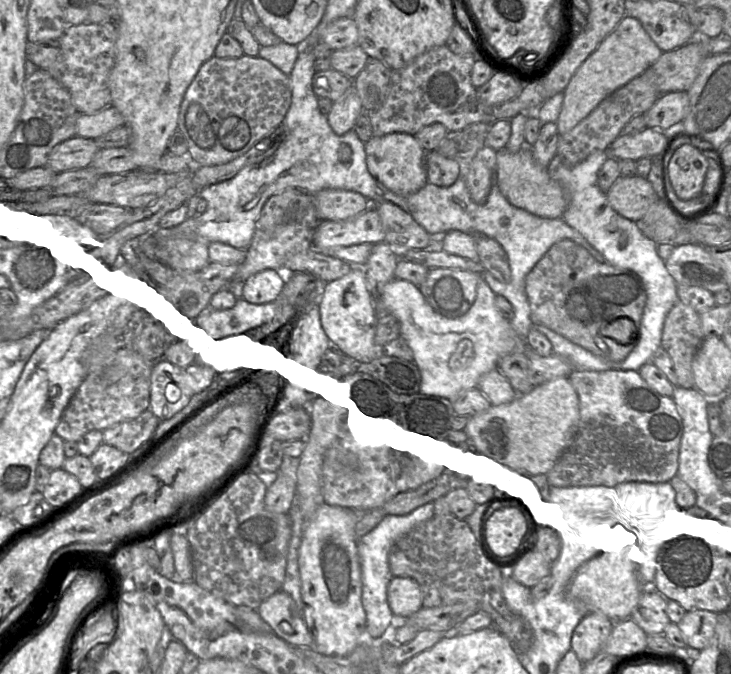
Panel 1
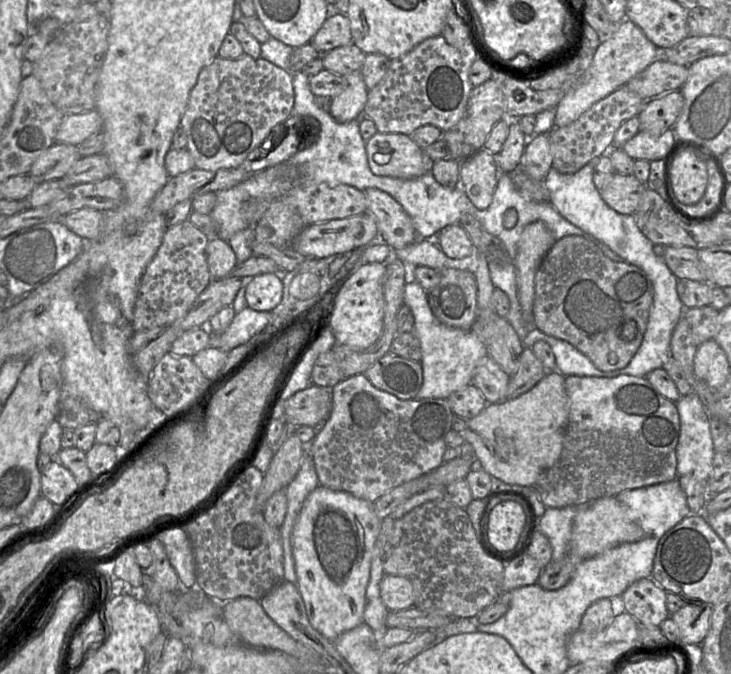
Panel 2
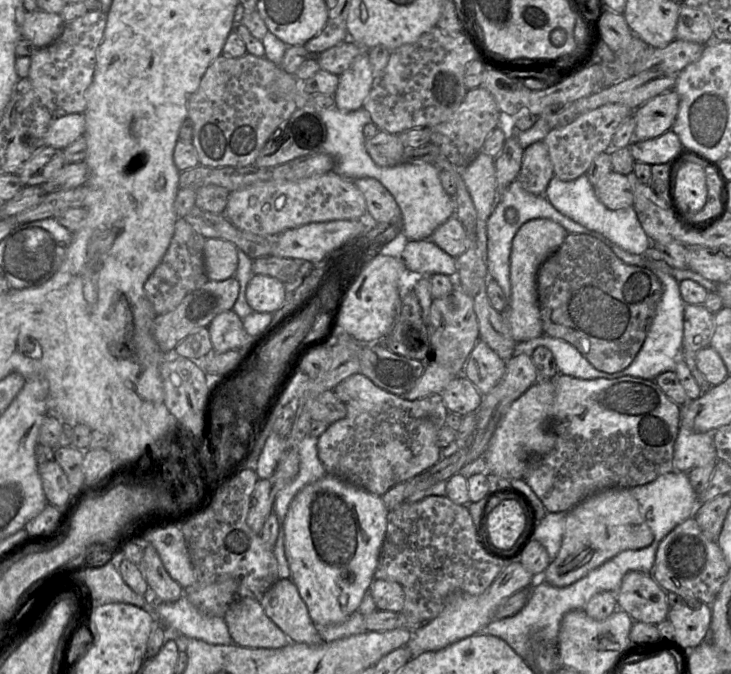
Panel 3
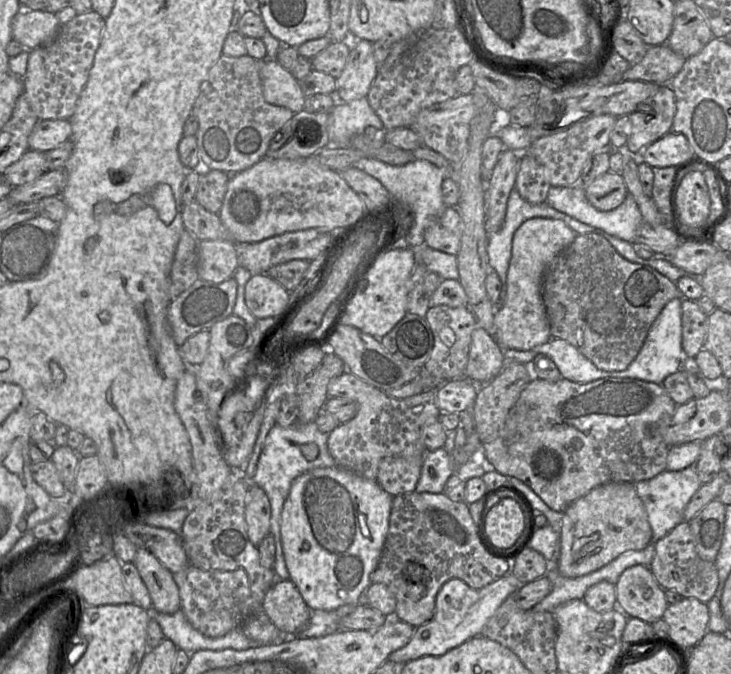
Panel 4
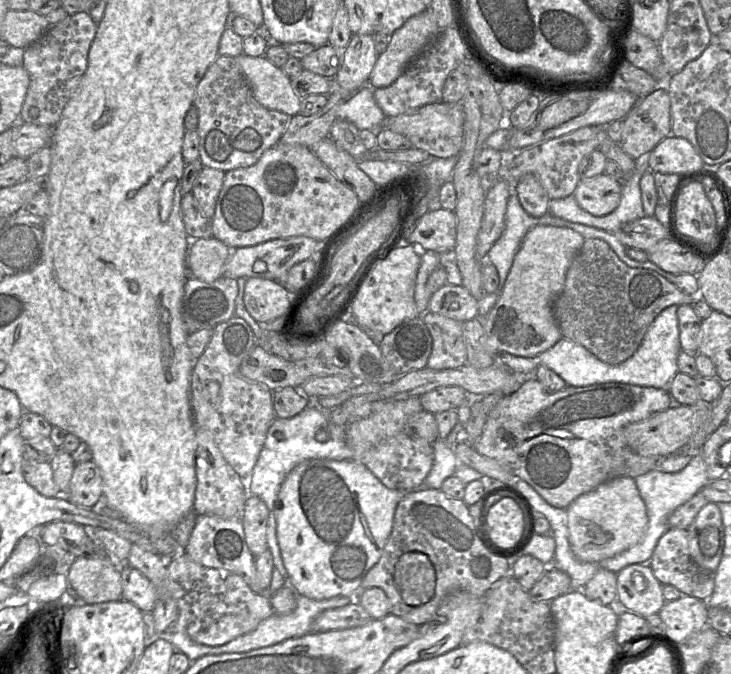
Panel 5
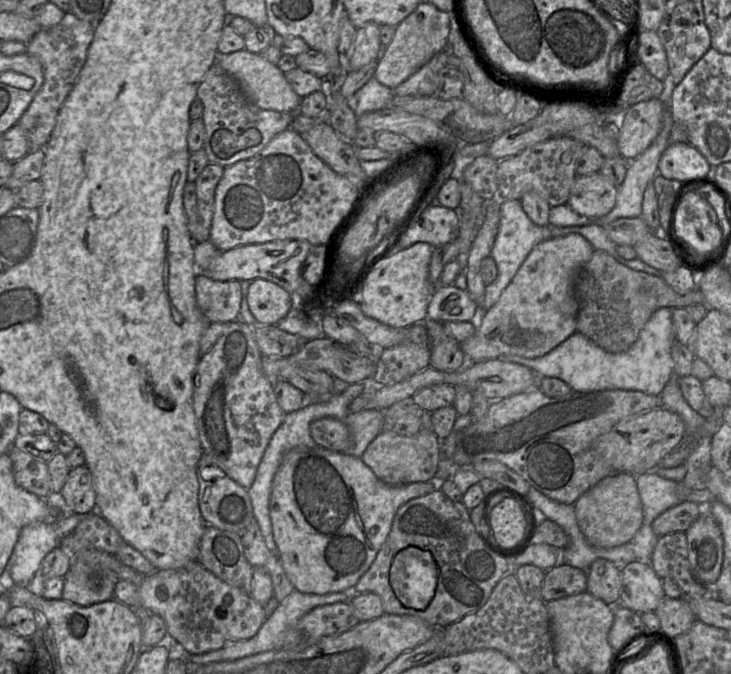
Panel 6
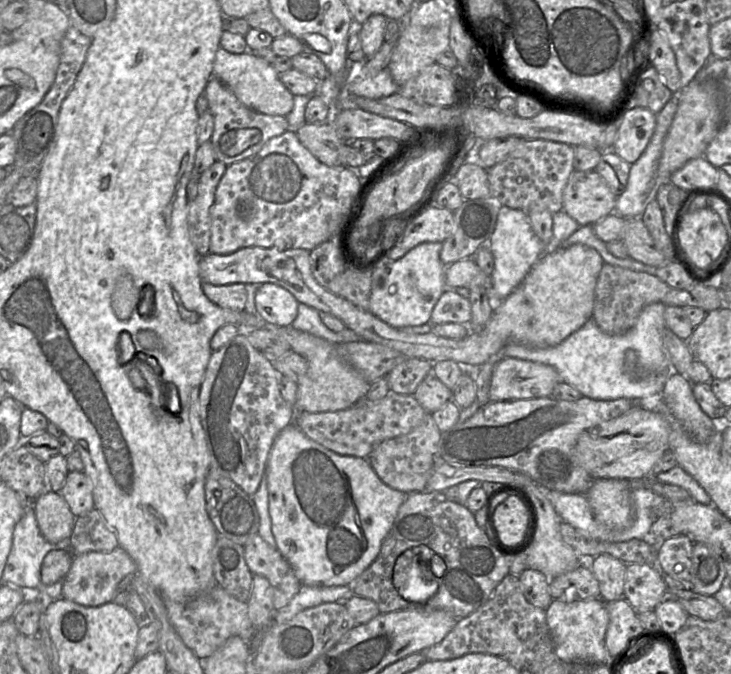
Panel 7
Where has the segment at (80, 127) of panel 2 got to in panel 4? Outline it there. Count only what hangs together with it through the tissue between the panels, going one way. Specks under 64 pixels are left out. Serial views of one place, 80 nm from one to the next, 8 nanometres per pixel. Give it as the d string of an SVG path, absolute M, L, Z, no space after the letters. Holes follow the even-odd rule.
M68 119L38 120L28 138L29 150L46 152L68 140L72 129Z

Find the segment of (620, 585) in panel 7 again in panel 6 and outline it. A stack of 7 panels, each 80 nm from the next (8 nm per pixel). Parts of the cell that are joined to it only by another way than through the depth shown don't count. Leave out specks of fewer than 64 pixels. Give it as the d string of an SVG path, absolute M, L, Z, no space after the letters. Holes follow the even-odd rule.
M598 558L587 570L586 592L611 607L620 601L621 585L621 568L609 560Z

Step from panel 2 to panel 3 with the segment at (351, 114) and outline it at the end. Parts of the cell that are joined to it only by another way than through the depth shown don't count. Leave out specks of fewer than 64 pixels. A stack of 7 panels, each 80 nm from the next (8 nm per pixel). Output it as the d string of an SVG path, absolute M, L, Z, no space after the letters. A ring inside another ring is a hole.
M362 51L350 67L339 76L339 84L333 95L334 106L343 112L362 108L373 81L374 76L367 52Z

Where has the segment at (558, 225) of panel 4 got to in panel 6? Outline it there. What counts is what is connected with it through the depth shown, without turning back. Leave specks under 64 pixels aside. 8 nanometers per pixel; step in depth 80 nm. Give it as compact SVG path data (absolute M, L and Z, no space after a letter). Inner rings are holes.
M570 233L537 244L522 263L512 281L498 301L477 319L473 336L460 343L470 363L497 359L504 355L536 358L545 355L576 332L579 304L575 293L575 280L582 267L591 259L594 247L582 235Z

